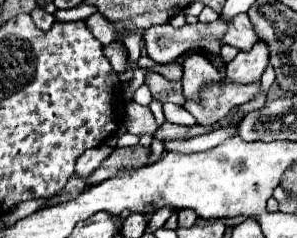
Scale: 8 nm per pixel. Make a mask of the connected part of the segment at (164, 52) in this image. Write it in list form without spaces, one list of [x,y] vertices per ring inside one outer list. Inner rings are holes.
[[[217,19],[213,23],[195,23],[181,29],[165,25],[153,25],[143,31],[143,41],[147,45],[147,55],[155,63],[171,63],[185,51],[203,51],[217,55],[221,49],[221,37],[227,31],[227,23]]]

